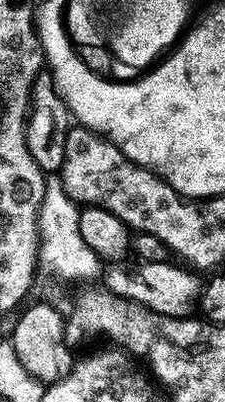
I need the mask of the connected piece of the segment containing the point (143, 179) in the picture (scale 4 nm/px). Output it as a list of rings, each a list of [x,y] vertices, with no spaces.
[[[85,127],[71,128],[64,143],[64,163],[60,172],[64,191],[79,206],[98,205],[116,216],[122,213],[122,219],[126,217],[126,189],[150,189],[150,193],[142,193],[142,197],[150,197],[154,205],[158,205],[158,201],[166,201],[173,189],[172,186],[162,189],[162,185],[158,185],[157,173],[130,161],[111,141]]]

